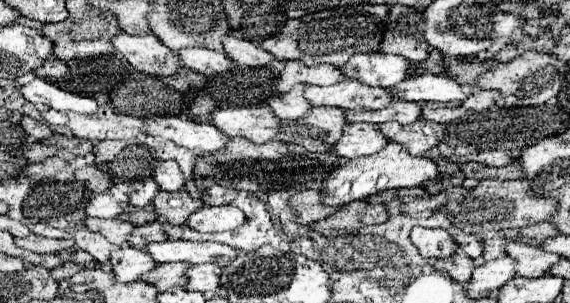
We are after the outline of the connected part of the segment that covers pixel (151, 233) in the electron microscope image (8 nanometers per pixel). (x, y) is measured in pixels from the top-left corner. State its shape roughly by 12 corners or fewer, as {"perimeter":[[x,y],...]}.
{"perimeter":[[161,224],[133,228],[125,244],[143,250],[165,240]]}

